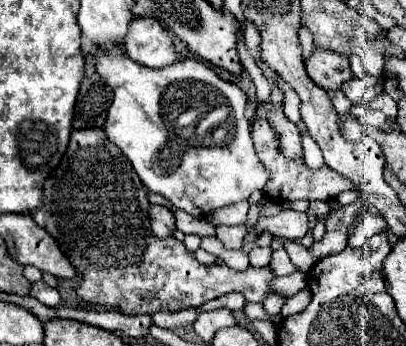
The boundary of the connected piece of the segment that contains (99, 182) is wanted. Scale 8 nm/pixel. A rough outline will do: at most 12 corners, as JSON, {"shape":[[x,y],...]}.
{"shape":[[101,128],[71,132],[31,210],[85,302],[177,312],[263,302],[271,268],[203,266],[149,226]]}

